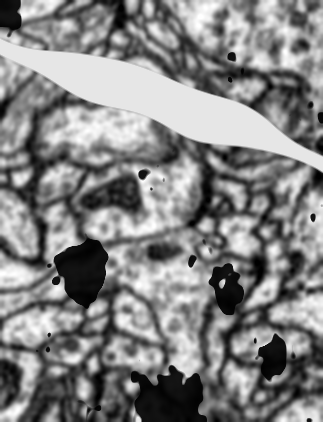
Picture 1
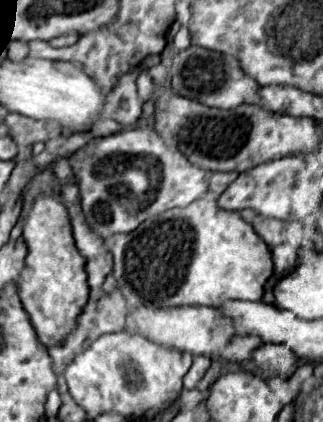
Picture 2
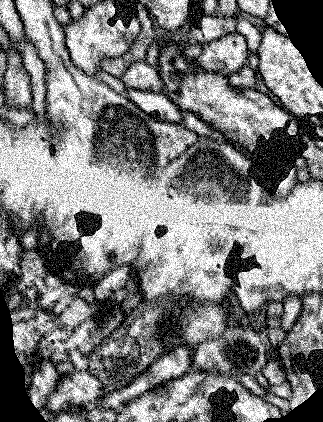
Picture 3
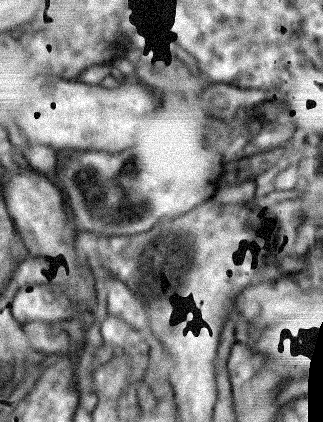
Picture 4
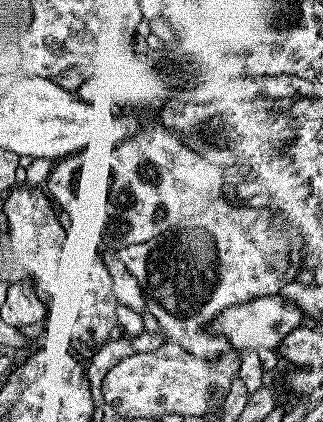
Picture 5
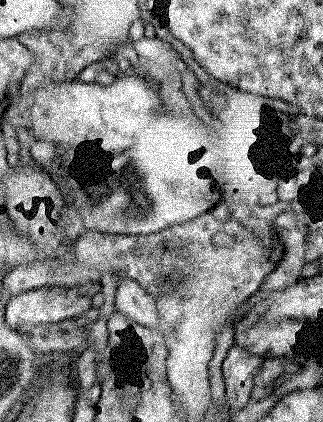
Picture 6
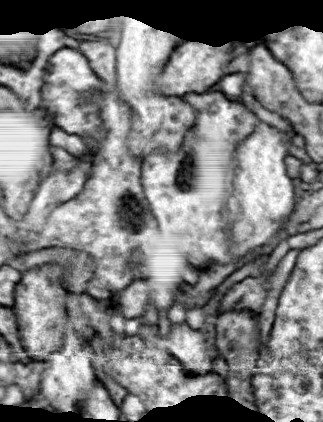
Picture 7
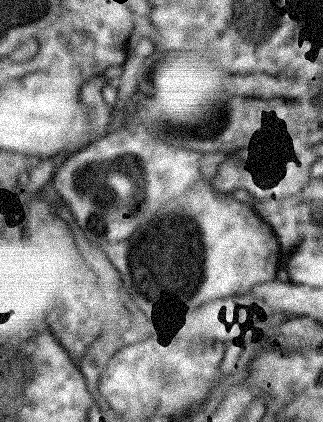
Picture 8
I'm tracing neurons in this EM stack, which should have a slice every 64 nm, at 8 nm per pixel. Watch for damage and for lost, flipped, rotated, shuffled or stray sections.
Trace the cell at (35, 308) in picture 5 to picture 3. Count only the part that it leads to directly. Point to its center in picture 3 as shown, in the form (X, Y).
(229, 50)

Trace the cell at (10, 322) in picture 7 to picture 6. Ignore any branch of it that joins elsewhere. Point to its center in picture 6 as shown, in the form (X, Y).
(272, 369)

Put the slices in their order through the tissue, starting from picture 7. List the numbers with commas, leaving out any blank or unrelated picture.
7, 1, 6, 4, 3, 5, 8, 2

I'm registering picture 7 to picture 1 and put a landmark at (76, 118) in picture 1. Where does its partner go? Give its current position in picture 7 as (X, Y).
(275, 144)

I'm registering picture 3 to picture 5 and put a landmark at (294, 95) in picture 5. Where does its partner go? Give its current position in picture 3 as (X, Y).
(113, 394)

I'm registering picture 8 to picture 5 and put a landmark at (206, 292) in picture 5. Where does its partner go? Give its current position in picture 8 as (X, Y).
(191, 288)

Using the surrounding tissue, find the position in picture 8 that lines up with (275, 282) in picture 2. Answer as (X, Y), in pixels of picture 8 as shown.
(285, 260)

